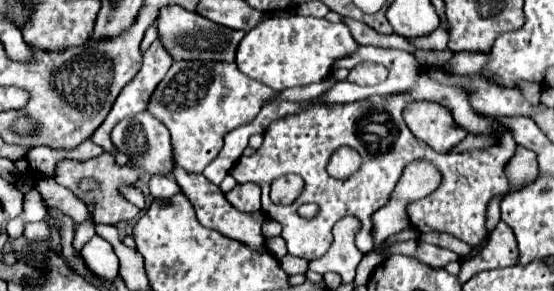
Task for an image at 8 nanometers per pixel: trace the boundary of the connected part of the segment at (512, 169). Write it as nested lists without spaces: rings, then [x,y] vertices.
[[[518,145],[514,155],[506,163],[506,175],[510,179],[510,185],[532,183],[538,175],[538,163],[534,151]]]

